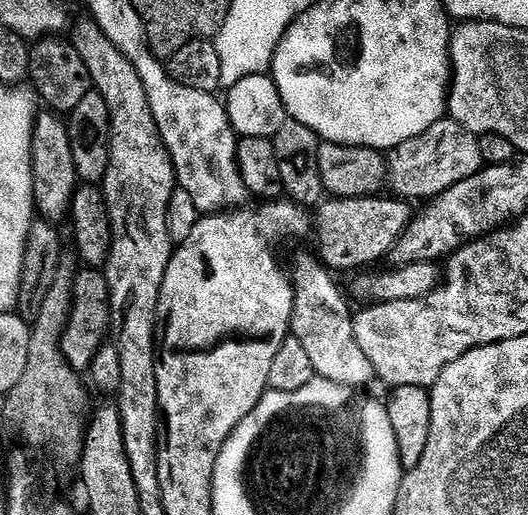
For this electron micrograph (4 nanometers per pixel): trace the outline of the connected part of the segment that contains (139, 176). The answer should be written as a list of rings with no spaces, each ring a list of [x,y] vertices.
[[[84,17],[78,21],[77,24],[72,24],[73,36],[71,42],[74,49],[79,53],[79,57],[83,57],[83,65],[87,65],[87,73],[93,82],[93,90],[98,91],[103,97],[103,101],[107,101],[107,113],[109,114],[109,168],[105,174],[105,181],[103,184],[103,194],[105,209],[108,212],[110,228],[113,230],[113,243],[110,245],[109,259],[106,260],[103,266],[105,276],[107,277],[107,285],[109,286],[109,295],[133,295],[129,301],[129,307],[125,309],[125,313],[113,313],[113,317],[123,317],[123,329],[125,329],[125,319],[129,315],[129,323],[131,325],[147,325],[151,321],[151,325],[157,325],[157,307],[159,305],[159,293],[163,285],[163,277],[167,273],[167,265],[171,261],[173,252],[175,250],[175,239],[169,236],[169,202],[173,199],[173,189],[175,191],[175,184],[177,183],[176,173],[173,171],[172,157],[165,148],[164,142],[160,137],[159,129],[156,128],[155,117],[152,116],[151,105],[148,104],[147,93],[144,92],[143,83],[139,79],[135,69],[129,63],[127,57],[123,55],[108,40],[104,35],[103,29],[99,27],[89,17]]]

